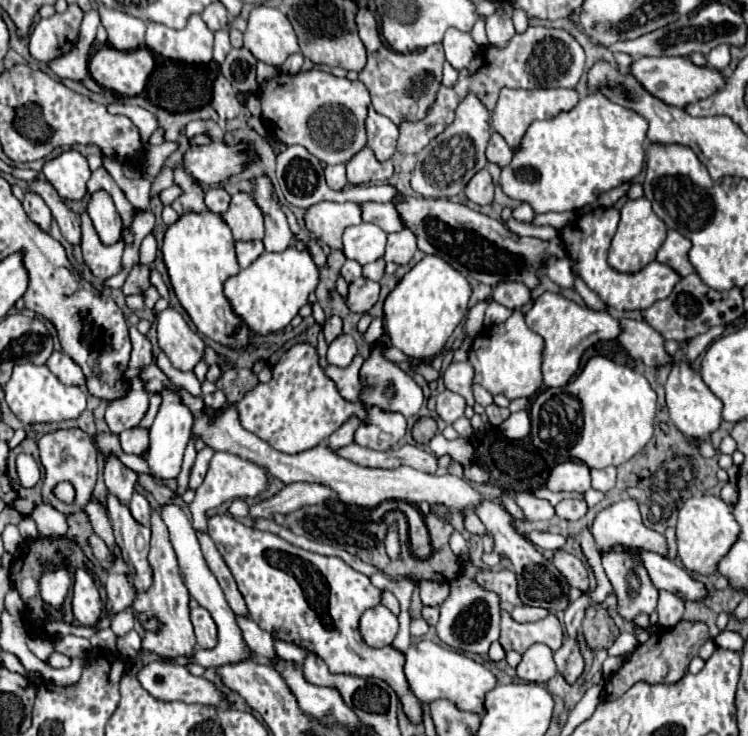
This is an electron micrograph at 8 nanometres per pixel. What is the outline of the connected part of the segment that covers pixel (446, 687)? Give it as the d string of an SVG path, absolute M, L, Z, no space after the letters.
M420 640L416 646L408 648L404 672L412 692L420 702L430 704L434 700L450 700L456 702L456 708L476 714L484 714L484 698L498 684L498 678L486 666L428 640Z

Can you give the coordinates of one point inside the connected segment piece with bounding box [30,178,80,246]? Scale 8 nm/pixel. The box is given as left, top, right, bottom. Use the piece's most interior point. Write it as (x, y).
(69, 223)

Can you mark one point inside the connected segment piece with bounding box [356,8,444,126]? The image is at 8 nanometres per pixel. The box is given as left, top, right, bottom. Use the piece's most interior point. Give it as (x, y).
(403, 87)

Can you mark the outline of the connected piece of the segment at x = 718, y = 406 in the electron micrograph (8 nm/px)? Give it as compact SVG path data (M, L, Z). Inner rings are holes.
M678 362L672 366L664 390L666 390L666 406L668 406L670 420L674 422L674 426L680 432L684 432L686 436L692 436L692 438L706 438L714 430L718 430L718 426L722 422L722 402L702 382L700 374L696 370L692 370L686 362Z

